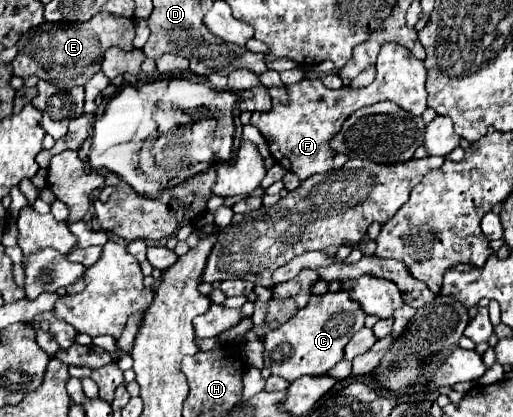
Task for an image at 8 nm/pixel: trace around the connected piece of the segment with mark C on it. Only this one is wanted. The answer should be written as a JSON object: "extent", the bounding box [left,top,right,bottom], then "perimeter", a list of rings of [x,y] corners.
{"extent":[264,291,366,381],"perimeter":[[[346,291],[312,295],[308,305],[300,309],[294,319],[288,319],[288,323],[264,337],[264,367],[286,381],[302,375],[326,375],[338,361],[344,359],[344,345],[350,341],[354,331],[364,327],[364,319],[366,313],[360,309],[360,303],[350,299]]]}

